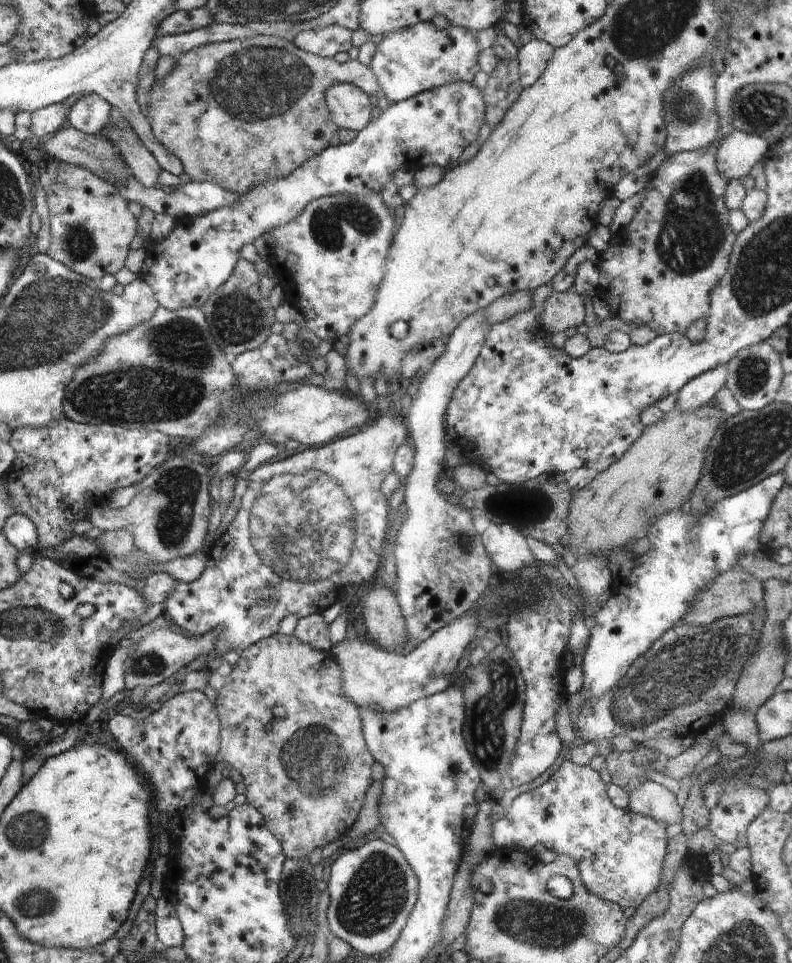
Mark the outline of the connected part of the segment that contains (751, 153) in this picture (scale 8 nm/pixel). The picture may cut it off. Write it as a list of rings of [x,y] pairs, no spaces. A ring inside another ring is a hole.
[[[731,130],[718,146],[716,170],[727,181],[740,179],[749,174],[752,167],[764,158],[769,145],[766,139]]]

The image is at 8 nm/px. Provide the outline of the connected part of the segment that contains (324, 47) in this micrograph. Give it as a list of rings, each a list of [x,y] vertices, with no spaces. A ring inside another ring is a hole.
[[[334,25],[304,30],[293,41],[303,51],[333,59],[338,52],[348,52],[352,48],[352,33],[349,28]]]

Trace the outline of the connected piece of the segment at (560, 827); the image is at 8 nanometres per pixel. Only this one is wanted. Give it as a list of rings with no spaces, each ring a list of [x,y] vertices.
[[[566,759],[544,784],[528,790],[514,798],[507,806],[505,817],[494,824],[492,840],[496,847],[519,847],[531,850],[535,844],[544,844],[558,855],[568,855],[577,862],[580,880],[602,900],[619,904],[625,908],[638,908],[646,897],[656,892],[664,874],[664,858],[668,852],[666,822],[655,821],[650,816],[632,812],[629,808],[616,807],[606,794],[606,785],[600,779],[599,771],[590,765],[578,766]]]

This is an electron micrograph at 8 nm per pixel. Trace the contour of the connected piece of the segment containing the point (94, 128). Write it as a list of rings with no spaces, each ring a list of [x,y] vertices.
[[[84,95],[69,107],[66,123],[84,134],[97,135],[108,126],[112,108],[101,96]]]

